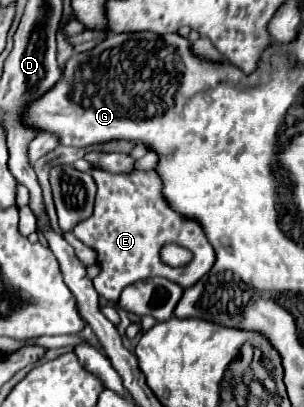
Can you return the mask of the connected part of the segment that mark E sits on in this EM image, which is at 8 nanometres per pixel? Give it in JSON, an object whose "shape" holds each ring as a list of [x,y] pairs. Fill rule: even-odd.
{"shape":[[[92,169],[92,177],[98,185],[94,215],[88,221],[76,225],[74,235],[96,251],[96,263],[100,273],[94,281],[96,291],[108,299],[116,301],[124,287],[130,283],[150,279],[150,277],[166,277],[178,283],[182,289],[192,287],[202,275],[210,271],[214,265],[214,249],[206,241],[200,225],[192,219],[184,219],[176,211],[168,207],[162,197],[162,181],[156,171],[130,171],[130,173],[106,173]],[[164,243],[178,243],[192,251],[194,259],[180,269],[172,269],[160,263],[160,247]]]}

